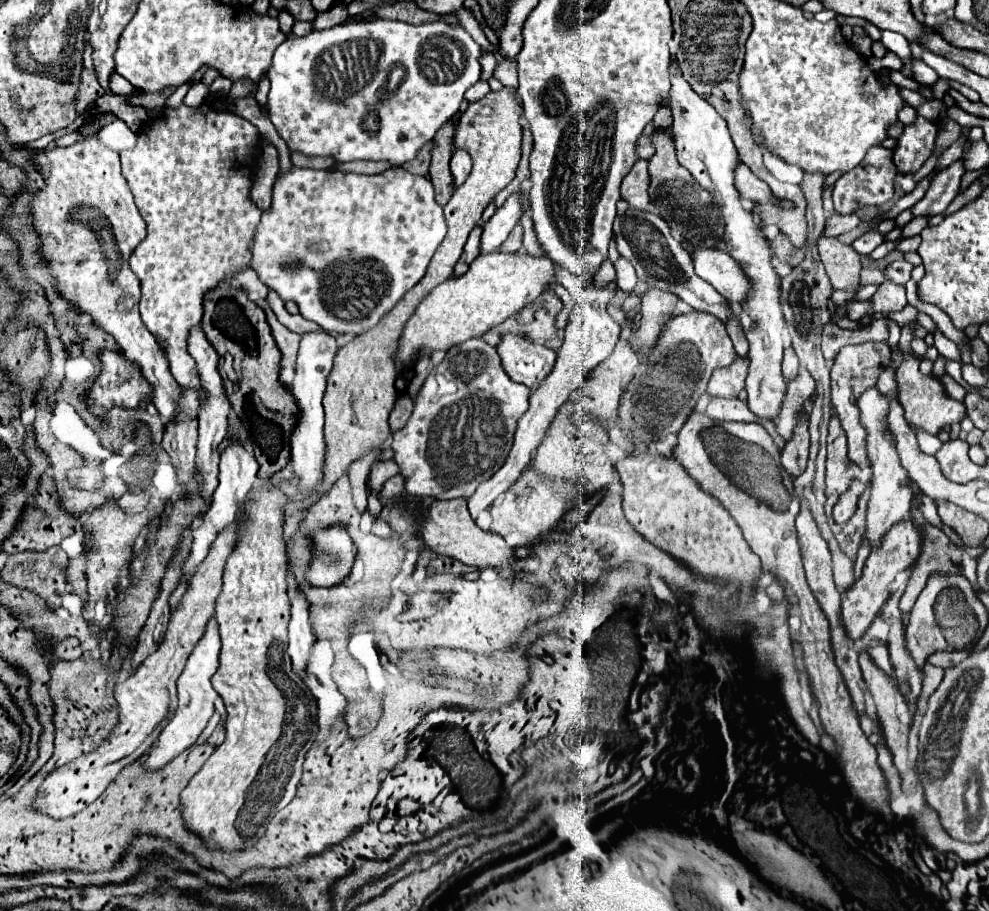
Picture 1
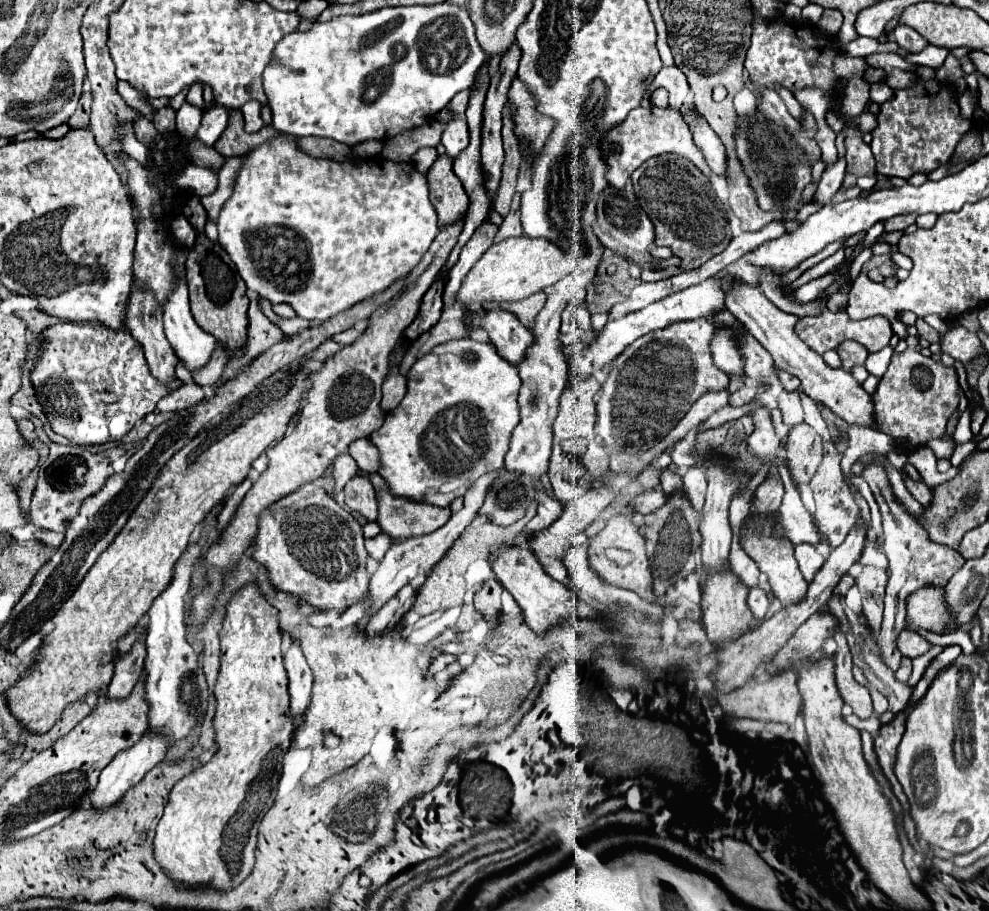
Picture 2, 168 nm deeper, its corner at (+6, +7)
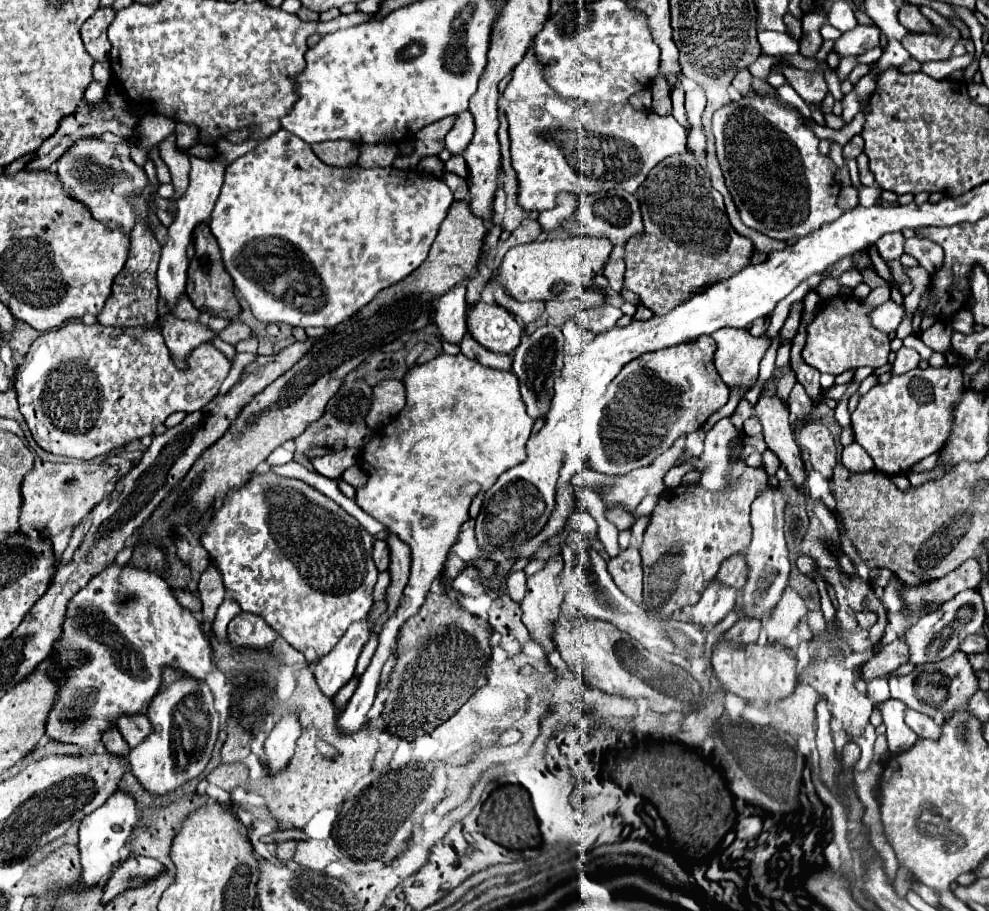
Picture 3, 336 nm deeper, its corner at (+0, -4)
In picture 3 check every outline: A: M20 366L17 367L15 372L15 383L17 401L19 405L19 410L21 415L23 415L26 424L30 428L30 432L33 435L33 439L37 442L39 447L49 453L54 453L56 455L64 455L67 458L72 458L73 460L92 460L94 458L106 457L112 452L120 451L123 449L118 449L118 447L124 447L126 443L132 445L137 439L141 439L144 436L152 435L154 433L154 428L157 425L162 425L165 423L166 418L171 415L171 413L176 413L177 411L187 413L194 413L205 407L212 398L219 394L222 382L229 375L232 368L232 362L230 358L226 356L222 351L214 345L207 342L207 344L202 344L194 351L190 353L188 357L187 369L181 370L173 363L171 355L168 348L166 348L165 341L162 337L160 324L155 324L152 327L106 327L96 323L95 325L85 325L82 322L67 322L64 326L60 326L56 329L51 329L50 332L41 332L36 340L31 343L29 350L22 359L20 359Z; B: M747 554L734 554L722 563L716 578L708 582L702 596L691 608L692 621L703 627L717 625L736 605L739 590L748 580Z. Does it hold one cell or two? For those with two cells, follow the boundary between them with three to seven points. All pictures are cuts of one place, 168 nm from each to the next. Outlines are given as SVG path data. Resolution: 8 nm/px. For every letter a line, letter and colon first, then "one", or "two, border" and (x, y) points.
A: one
B: two, border (715, 579), (727, 583), (739, 589)

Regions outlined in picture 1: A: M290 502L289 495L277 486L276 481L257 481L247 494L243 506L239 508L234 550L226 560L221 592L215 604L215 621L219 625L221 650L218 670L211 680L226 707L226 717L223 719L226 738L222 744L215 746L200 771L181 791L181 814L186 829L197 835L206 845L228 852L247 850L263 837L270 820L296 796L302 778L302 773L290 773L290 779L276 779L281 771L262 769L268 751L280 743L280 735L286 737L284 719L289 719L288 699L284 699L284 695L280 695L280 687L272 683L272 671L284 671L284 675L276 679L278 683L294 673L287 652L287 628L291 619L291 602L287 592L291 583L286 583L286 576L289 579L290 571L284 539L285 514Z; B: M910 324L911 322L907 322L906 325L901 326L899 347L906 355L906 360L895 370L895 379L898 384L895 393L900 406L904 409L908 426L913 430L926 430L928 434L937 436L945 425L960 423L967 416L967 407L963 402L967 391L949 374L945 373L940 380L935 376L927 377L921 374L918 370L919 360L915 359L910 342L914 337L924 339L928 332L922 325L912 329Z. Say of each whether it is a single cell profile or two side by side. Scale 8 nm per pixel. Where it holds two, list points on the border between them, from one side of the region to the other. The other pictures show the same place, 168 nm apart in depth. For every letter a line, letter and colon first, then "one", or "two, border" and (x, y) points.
A: one
B: two, border (940, 380), (945, 393), (955, 400), (962, 402)

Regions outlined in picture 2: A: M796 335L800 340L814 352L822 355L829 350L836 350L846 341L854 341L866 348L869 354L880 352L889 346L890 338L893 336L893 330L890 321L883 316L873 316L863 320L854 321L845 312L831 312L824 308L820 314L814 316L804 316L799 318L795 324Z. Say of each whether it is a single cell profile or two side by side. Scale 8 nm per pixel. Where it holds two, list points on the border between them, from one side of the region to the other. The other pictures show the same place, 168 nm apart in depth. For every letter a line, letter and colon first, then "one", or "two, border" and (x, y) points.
A: one

